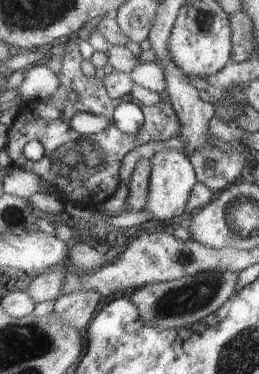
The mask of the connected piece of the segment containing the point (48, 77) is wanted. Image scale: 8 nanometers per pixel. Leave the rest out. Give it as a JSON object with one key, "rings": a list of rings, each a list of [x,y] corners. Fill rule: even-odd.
{"rings":[[[45,63],[28,68],[24,75],[18,90],[23,101],[28,103],[52,97],[61,84],[58,76]]]}

